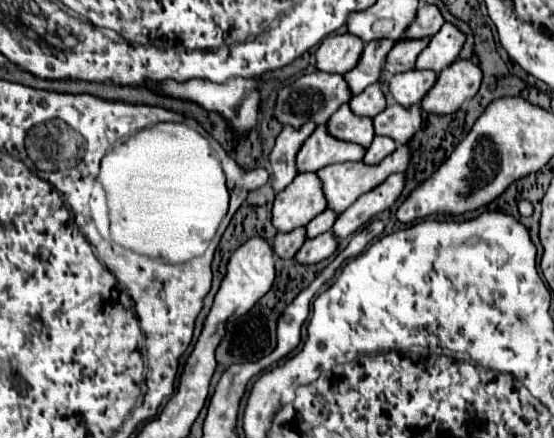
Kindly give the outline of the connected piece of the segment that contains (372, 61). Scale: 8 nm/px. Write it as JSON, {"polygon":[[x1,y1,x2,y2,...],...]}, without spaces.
{"polygon":[[373,40,363,46,363,52,361,52,357,66,343,76,349,90,351,90,351,96,357,96,369,84,375,84,379,80,383,60,391,48,393,48,391,40]]}

